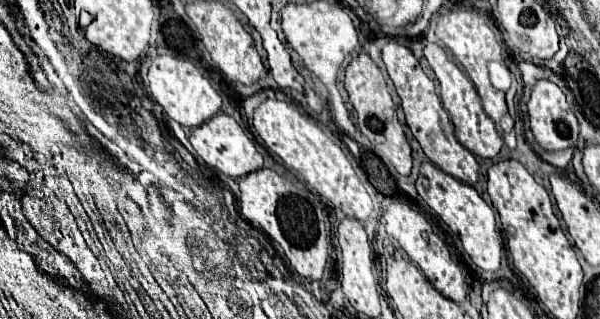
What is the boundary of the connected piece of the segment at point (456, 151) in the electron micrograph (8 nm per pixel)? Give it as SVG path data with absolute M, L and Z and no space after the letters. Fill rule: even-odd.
M389 42L383 48L383 62L387 66L387 72L395 84L395 90L401 98L401 106L405 112L405 120L407 126L411 128L413 136L417 138L417 142L421 144L425 156L439 166L443 172L455 176L461 182L467 184L477 184L479 178L479 164L475 160L475 156L459 144L459 140L455 138L455 130L453 130L453 122L449 118L449 114L445 112L439 94L435 92L435 84L427 78L427 74L421 70L417 58L413 56L413 52L397 42Z

